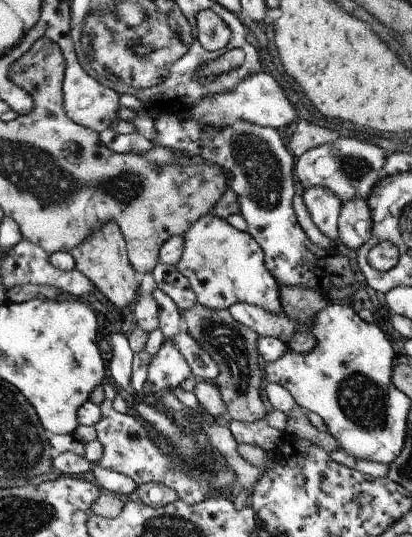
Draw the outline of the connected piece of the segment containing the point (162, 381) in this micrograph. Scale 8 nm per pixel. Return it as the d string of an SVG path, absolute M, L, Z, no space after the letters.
M165 339L148 366L144 392L152 394L159 390L171 391L188 377L192 377L190 367L177 346L170 339Z

